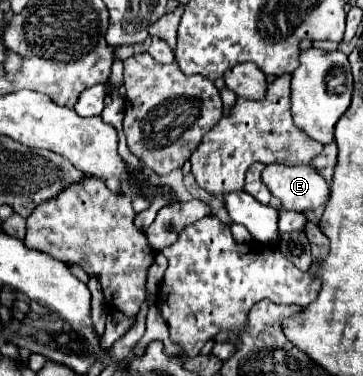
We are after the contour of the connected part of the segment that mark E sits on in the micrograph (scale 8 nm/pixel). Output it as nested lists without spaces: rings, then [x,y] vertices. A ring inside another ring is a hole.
[[[265,165],[263,183],[291,211],[315,209],[329,199],[329,183],[311,165]]]

